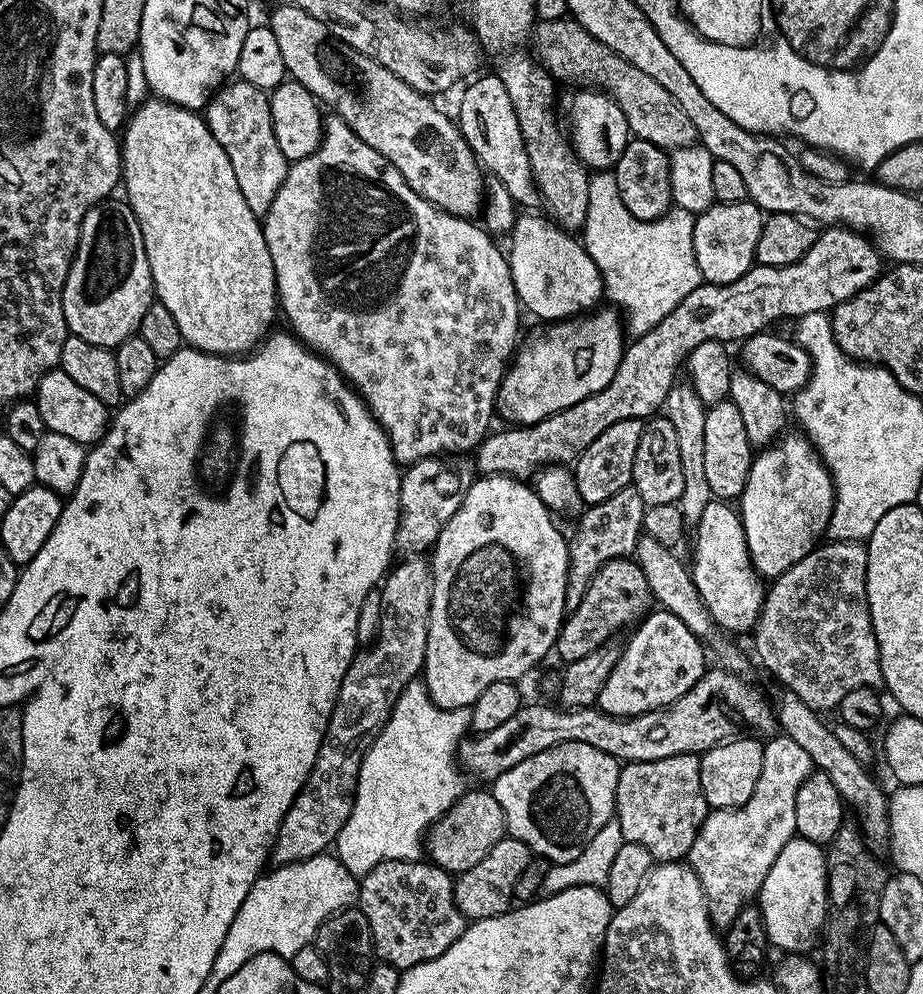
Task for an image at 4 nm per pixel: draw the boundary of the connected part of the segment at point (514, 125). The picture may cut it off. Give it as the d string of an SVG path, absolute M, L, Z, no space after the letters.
M495 74L477 75L472 85L460 100L458 127L460 135L466 138L470 150L482 165L483 171L494 178L495 183L506 186L517 205L532 210L541 203L540 191L536 189L536 179L530 168L530 158L526 154L526 142L522 136L522 126L518 124L518 114L514 112L514 102L506 94L506 86Z

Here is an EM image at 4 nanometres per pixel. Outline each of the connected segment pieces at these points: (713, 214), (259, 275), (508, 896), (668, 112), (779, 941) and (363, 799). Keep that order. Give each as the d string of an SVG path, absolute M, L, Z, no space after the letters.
M753 200L742 202L726 202L711 204L705 212L699 213L694 222L694 258L698 262L701 281L709 284L729 284L738 282L742 274L746 274L756 264L756 251L758 250L758 238L762 234L766 216Z
M146 99L129 115L122 129L122 192L123 188L126 202L134 210L138 226L142 230L142 242L146 246L146 258L152 271L155 299L166 306L166 310L170 310L170 315L178 321L178 330L182 330L184 344L199 352L209 352L211 356L242 356L253 351L269 335L276 316L278 320L274 262L266 246L261 217L256 216L250 206L246 206L246 198L242 198L242 190L238 190L238 178L234 178L234 166L230 166L230 158L226 158L226 150L218 146L218 138L210 134L207 119L199 111L172 104L169 100Z
M505 835L503 840L497 842L488 851L486 858L478 862L478 866L470 866L470 870L461 872L455 877L452 889L460 913L469 921L473 921L494 918L509 911L514 904L518 877L521 876L522 870L526 870L526 866L533 858L534 853L526 846L526 842Z
M540 20L532 29L530 48L540 67L553 77L585 80L588 83L585 85L611 96L622 110L628 131L635 139L645 140L665 150L691 148L697 143L690 118L686 118L682 106L670 98L670 93L659 82L654 82L650 74L638 70L638 66L626 62L626 58L610 50L610 46L598 42L598 38L591 36L577 20Z
M793 836L790 842L786 842L786 846L782 846L782 850L778 853L778 858L774 858L774 866L770 866L770 874L766 874L766 882L762 882L760 887L760 894L758 897L758 907L762 918L764 919L764 925L766 926L766 934L768 935L769 945L773 949L781 948L781 953L784 954L808 954L808 951L816 944L816 939L821 939L822 933L826 928L826 921L828 918L828 857L825 849L821 845L810 842L806 838L801 836Z
M413 678L402 690L392 708L386 726L376 735L376 741L364 753L364 761L356 783L354 806L350 818L342 826L334 841L334 855L350 874L363 878L384 860L418 860L422 856L428 830L450 806L464 795L465 773L458 763L461 740L470 732L468 708L439 708L430 698L423 679Z

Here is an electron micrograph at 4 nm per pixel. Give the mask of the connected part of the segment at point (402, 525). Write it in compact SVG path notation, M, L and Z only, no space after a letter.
M464 454L431 456L407 465L400 478L400 517L396 531L396 547L405 557L425 553L435 544L442 526L454 518L462 498L477 479L478 469Z

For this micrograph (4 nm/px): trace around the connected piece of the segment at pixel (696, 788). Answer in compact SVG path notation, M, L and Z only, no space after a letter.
M694 753L676 754L658 761L625 763L616 787L614 820L620 824L627 842L638 842L650 850L653 861L680 862L694 846L694 838L709 814L702 794L700 756Z

